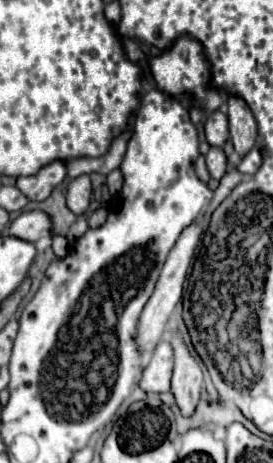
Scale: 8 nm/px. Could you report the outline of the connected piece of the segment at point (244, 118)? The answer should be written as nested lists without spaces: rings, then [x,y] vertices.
[[[235,96],[229,98],[229,130],[235,152],[243,158],[257,140],[257,122],[247,104]]]

